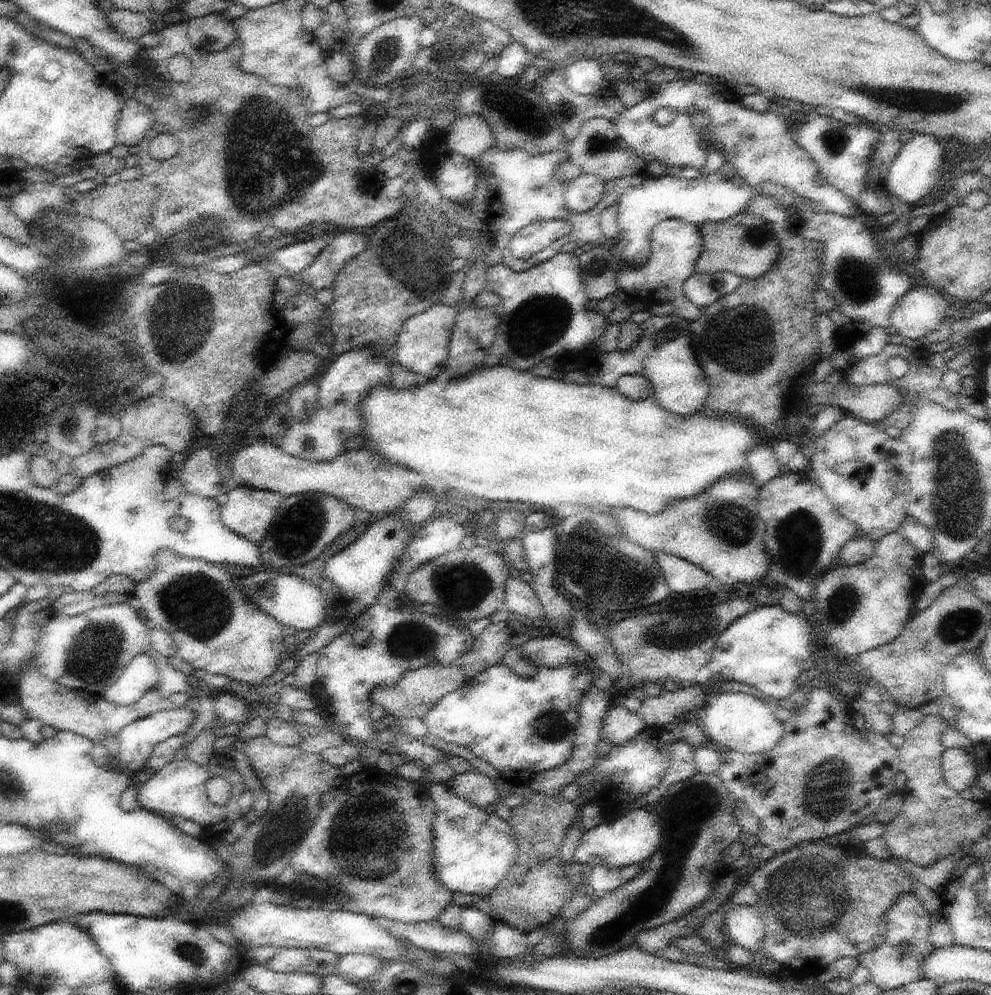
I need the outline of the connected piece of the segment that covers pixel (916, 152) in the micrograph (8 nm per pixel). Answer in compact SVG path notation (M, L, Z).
M920 133L907 136L904 146L900 148L896 160L890 167L888 178L886 178L886 192L896 196L902 202L916 206L916 202L930 194L934 184L940 180L943 162L944 150L937 138Z

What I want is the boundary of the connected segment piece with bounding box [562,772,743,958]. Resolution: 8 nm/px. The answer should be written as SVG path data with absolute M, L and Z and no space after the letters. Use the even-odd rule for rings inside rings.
M698 773L694 778L676 782L668 787L666 796L662 798L664 812L660 812L660 826L663 837L658 850L646 861L644 870L626 884L610 892L600 895L599 899L589 906L581 915L577 915L566 922L566 931L562 935L567 938L568 948L574 956L586 958L604 958L610 954L618 954L620 950L630 947L642 928L658 928L678 916L687 915L699 908L707 898L713 894L714 884L722 874L722 856L724 850L736 842L743 829L740 826L734 808L736 798L728 792L721 776L717 773L710 776L706 773Z

